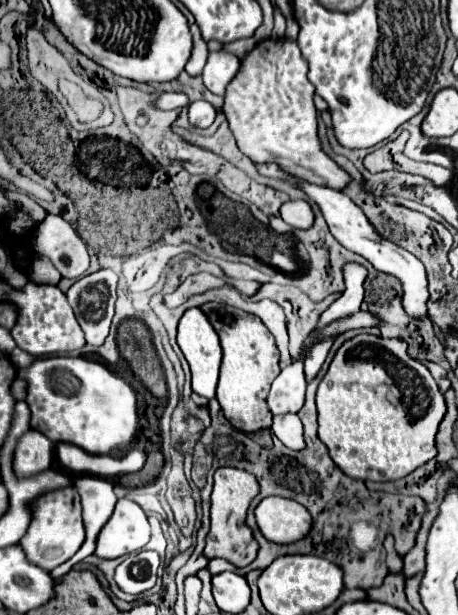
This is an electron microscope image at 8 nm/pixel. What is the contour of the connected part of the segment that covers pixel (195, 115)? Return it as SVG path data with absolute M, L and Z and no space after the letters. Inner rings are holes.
M198 100L198 102L192 102L190 108L188 108L188 116L190 116L190 124L196 126L196 128L208 128L214 118L216 118L216 110L210 102L206 100Z

